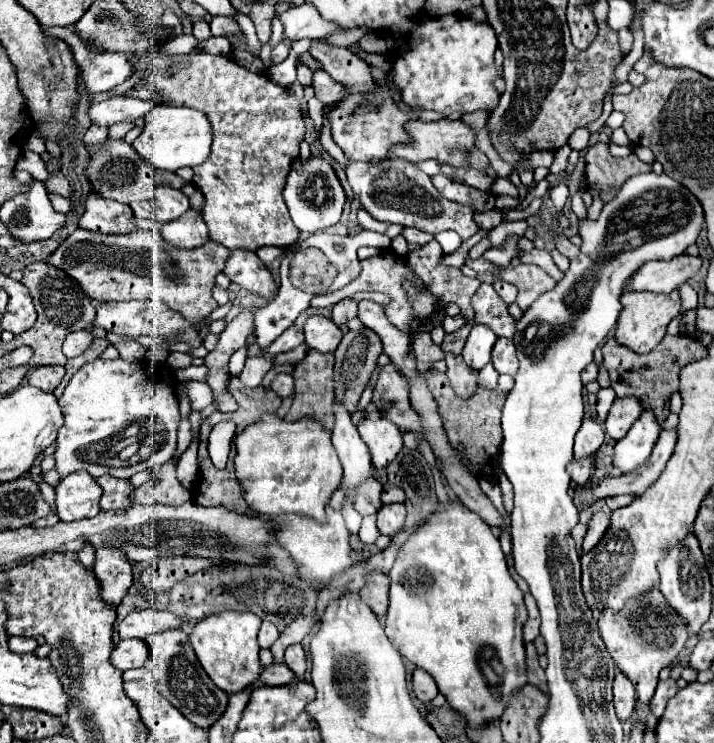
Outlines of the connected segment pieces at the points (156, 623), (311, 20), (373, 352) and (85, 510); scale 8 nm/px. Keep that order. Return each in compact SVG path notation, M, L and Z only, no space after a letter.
M147 608L147 610L137 610L137 612L131 612L129 616L125 616L123 622L119 624L119 636L145 640L147 636L151 636L155 632L175 630L181 626L183 626L183 622L177 614L167 612L167 610Z
M301 4L285 10L279 20L285 26L285 38L291 42L297 42L301 38L323 38L327 34L333 34L341 28L335 28L335 24L327 24L311 4Z
M359 328L359 330L349 330L337 352L335 352L335 374L333 374L333 380L335 380L335 396L339 400L343 400L343 404L347 404L347 410L355 410L357 408L357 402L361 398L361 392L367 384L367 380L371 378L375 366L377 366L377 356L383 352L383 344L379 340L379 336L369 330L369 328Z
M83 470L63 478L57 486L57 516L59 520L91 518L99 512L99 496L103 490L95 478Z

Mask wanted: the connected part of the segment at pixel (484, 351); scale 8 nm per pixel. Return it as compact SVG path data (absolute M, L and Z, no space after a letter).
M475 324L471 328L471 334L461 352L465 364L471 366L473 370L481 370L483 366L487 366L491 362L491 348L493 348L495 340L497 340L497 336L495 336L495 332L491 332L491 328L487 328L483 324Z

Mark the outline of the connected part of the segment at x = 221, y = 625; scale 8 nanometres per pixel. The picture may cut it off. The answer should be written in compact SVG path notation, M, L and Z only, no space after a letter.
M219 612L197 622L189 634L189 642L197 654L207 676L227 694L239 694L259 682L261 662L259 662L259 644L257 632L261 618L251 612Z

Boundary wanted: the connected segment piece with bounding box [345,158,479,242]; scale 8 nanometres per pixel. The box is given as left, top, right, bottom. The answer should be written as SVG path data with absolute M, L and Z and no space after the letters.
M391 158L379 164L351 162L345 172L347 172L353 192L361 200L361 206L375 220L393 222L401 226L413 226L429 234L437 234L441 230L455 230L463 242L479 232L479 226L473 220L473 214L475 214L473 208L467 204L445 200L437 192L437 188L431 184L429 176L417 170L417 166L407 160Z

